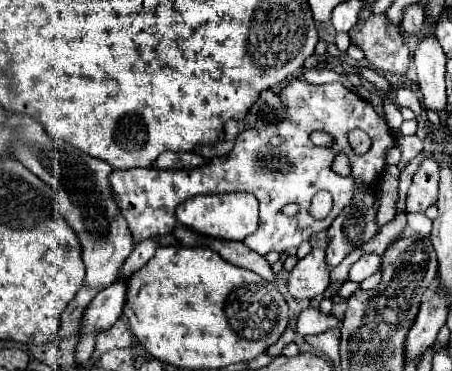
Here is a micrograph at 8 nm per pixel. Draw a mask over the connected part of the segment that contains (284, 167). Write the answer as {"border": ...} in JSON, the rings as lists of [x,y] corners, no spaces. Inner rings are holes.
{"border":[[[299,77],[291,79],[283,89],[281,89],[281,99],[283,103],[289,107],[291,115],[279,123],[273,123],[273,125],[267,125],[263,129],[245,129],[243,133],[239,133],[237,141],[235,141],[235,147],[229,155],[225,157],[217,157],[213,159],[209,165],[201,167],[201,169],[173,169],[173,171],[163,171],[163,169],[157,169],[157,167],[149,167],[149,169],[127,169],[127,171],[113,171],[109,175],[109,185],[111,185],[111,197],[117,201],[117,207],[119,211],[123,213],[127,225],[129,225],[129,231],[133,235],[133,241],[139,243],[139,241],[145,241],[145,239],[151,239],[151,237],[159,237],[159,235],[169,235],[173,233],[173,227],[177,223],[175,219],[175,207],[181,203],[181,201],[187,201],[189,197],[195,197],[195,195],[209,195],[209,193],[233,193],[233,191],[245,191],[245,193],[253,193],[259,201],[259,229],[249,235],[243,243],[257,251],[259,255],[267,255],[269,251],[287,251],[289,247],[299,247],[303,241],[311,239],[313,235],[313,229],[315,233],[319,231],[327,231],[333,217],[337,217],[351,201],[353,197],[353,181],[363,181],[365,185],[369,183],[375,183],[377,177],[383,173],[385,169],[385,159],[383,159],[383,153],[385,149],[389,149],[395,139],[393,139],[393,133],[391,129],[387,127],[387,123],[375,113],[375,109],[359,99],[355,93],[351,93],[345,85],[341,83],[325,83],[325,85],[311,85]],[[353,129],[363,129],[369,137],[371,137],[371,149],[363,155],[363,157],[357,157],[351,147],[349,147],[349,141],[347,141],[347,133],[353,131]],[[311,131],[327,131],[335,137],[335,143],[331,149],[325,149],[325,147],[315,147],[311,145],[309,141],[309,133]],[[339,153],[345,153],[349,157],[349,163],[351,163],[351,175],[349,177],[341,177],[337,175],[331,167],[333,167],[333,159],[339,155]],[[317,191],[329,191],[333,195],[333,209],[331,213],[317,221],[311,217],[309,213],[309,205],[311,205],[311,199]],[[287,203],[299,203],[301,205],[301,211],[297,217],[287,217],[281,213],[283,205]]]}

